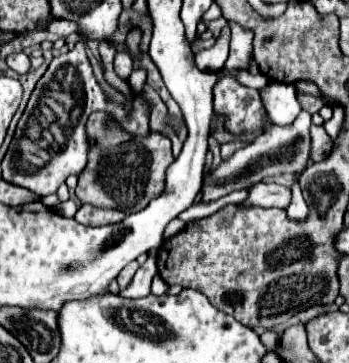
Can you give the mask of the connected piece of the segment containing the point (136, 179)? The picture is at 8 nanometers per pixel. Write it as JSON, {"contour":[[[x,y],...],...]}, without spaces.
{"contour":[[[102,111],[92,113],[86,121],[88,137],[88,163],[78,175],[76,197],[82,203],[96,207],[110,207],[120,211],[142,211],[154,197],[164,191],[166,167],[174,161],[170,139],[164,133],[148,131],[146,137],[136,137],[116,123],[116,131],[104,131],[108,125],[108,115]]]}

